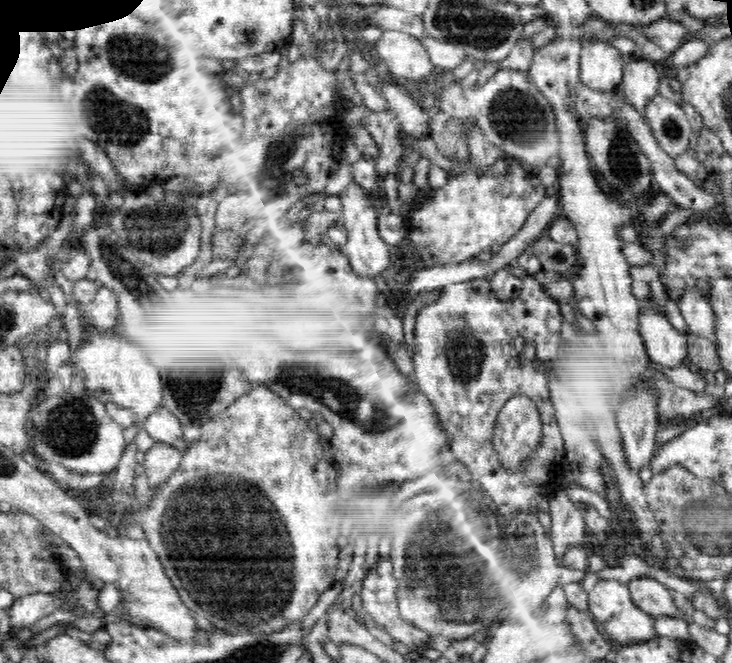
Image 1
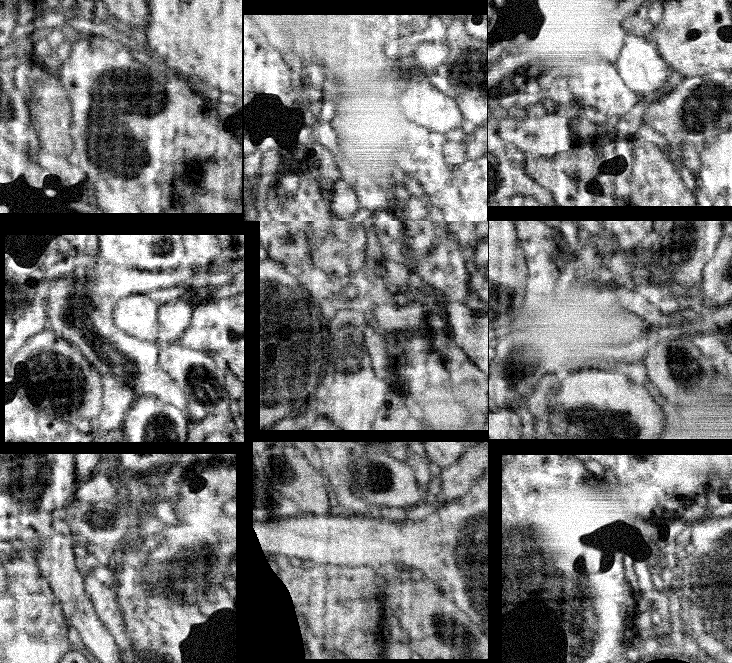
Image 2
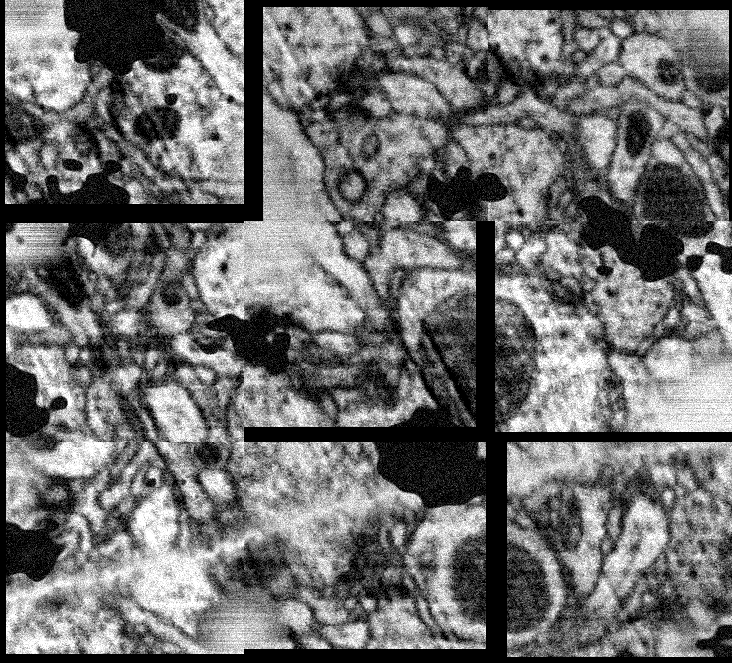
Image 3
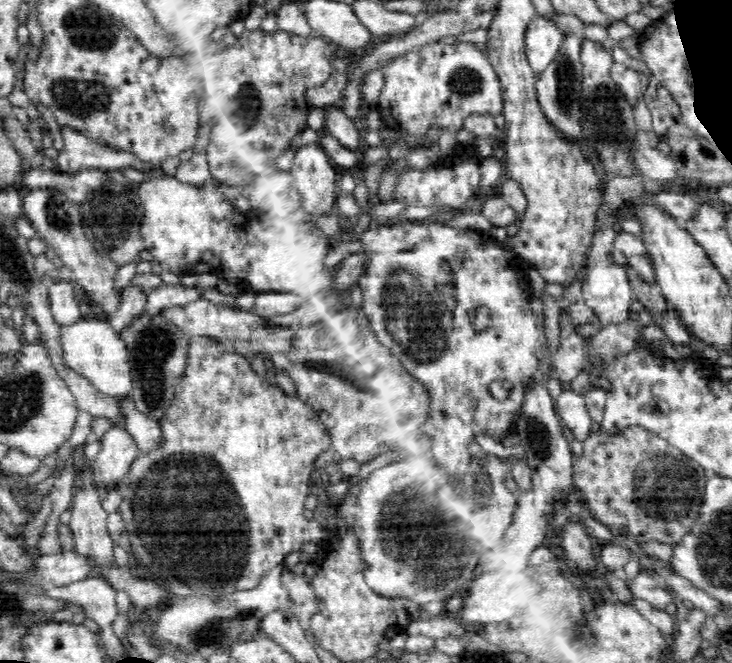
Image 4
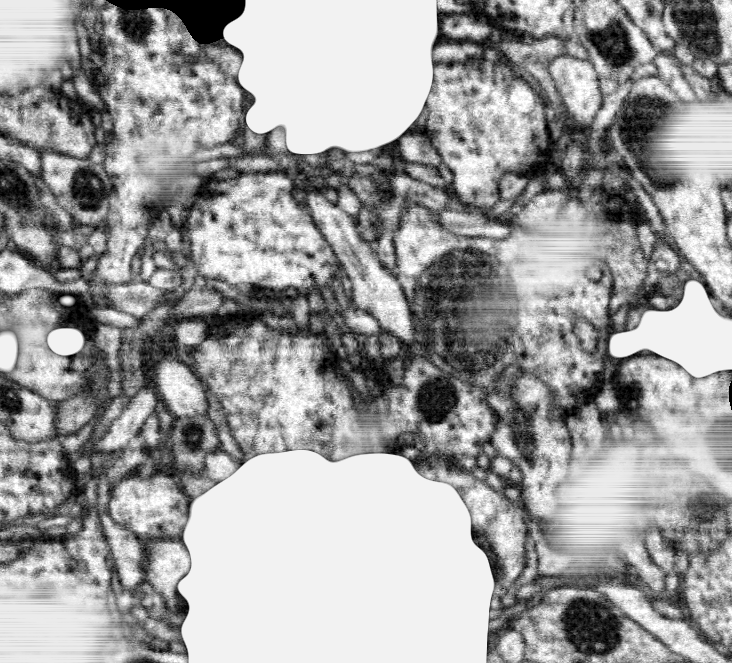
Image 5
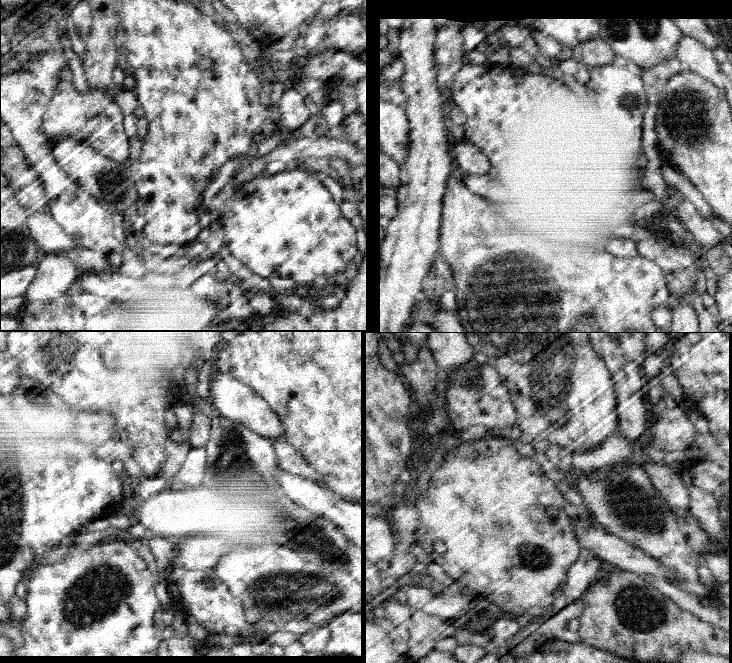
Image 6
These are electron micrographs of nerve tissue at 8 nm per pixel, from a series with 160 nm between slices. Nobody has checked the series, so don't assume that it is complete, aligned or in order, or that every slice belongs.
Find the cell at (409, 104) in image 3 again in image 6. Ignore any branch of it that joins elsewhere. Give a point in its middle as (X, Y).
(349, 33)

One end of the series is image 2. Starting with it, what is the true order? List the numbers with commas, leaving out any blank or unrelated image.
2, 1, 4, 3, 5, 6

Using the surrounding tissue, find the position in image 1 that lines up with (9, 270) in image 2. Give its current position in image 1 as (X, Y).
(484, 11)

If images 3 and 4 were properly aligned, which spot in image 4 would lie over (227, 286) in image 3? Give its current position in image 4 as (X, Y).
(166, 233)

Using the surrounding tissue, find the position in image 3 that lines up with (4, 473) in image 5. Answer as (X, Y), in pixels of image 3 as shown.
(19, 496)

